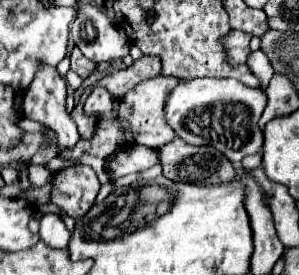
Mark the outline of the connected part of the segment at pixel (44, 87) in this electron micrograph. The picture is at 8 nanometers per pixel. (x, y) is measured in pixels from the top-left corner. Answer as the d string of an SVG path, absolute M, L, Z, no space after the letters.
M39 66L31 86L23 94L23 116L47 124L57 132L59 150L77 144L79 134L65 110L67 84L55 66Z

